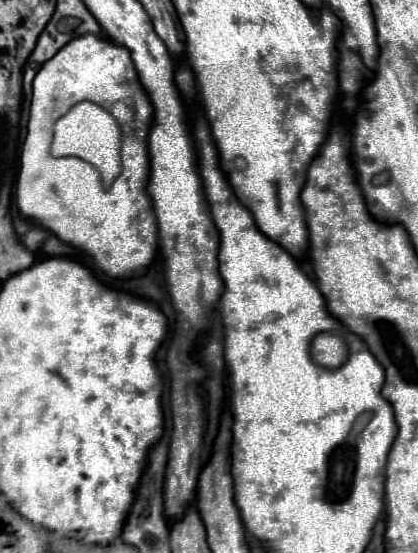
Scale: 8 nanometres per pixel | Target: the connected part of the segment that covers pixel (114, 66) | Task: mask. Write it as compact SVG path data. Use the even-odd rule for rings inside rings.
M84 35L76 41L70 41L52 61L46 61L34 79L34 97L30 105L30 121L28 121L28 137L22 147L22 169L18 177L16 189L16 203L24 217L38 221L42 227L54 231L62 241L84 249L90 253L98 267L108 273L110 277L128 277L132 273L144 273L150 265L156 249L156 215L152 209L152 199L146 191L148 185L148 131L152 125L152 103L144 93L134 63L130 59L128 49L116 45L108 37ZM80 101L92 101L104 107L114 119L120 123L122 129L122 173L112 183L110 191L104 191L96 183L96 175L90 175L88 163L80 159L54 159L50 155L52 145L52 125L72 109L72 105Z

